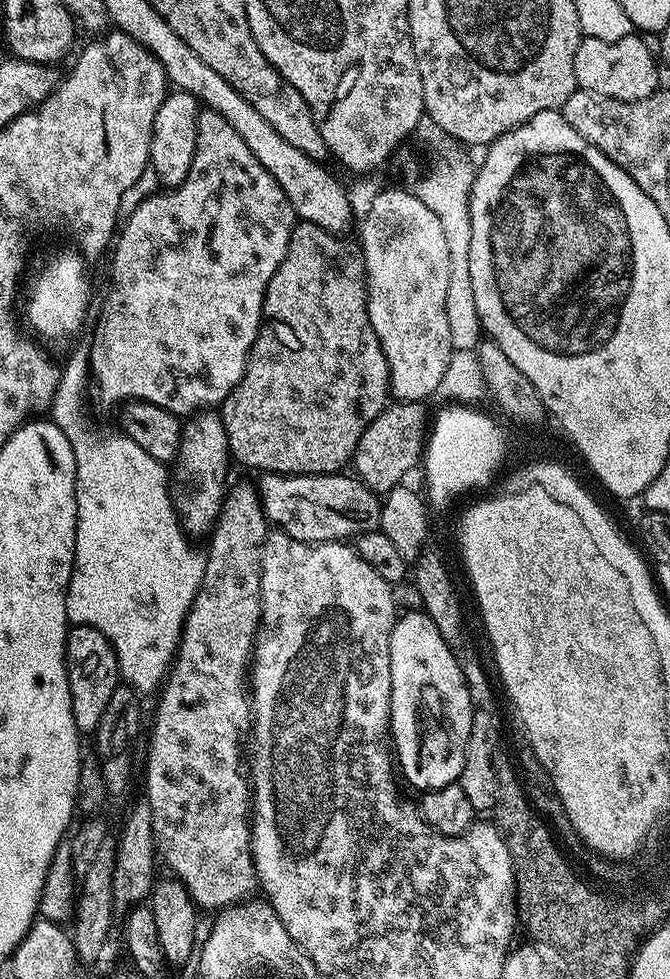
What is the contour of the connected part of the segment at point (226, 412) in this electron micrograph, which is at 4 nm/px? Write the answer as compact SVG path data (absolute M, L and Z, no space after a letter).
M248 352L248 359L252 362L252 368L244 365L244 377L240 380L240 385L233 390L219 405L218 420L222 425L223 439L228 439L228 448L232 451L232 456L240 464L245 464L248 468L261 468L259 471L264 474L283 474L286 476L326 476L336 474L341 471L344 463L351 461L356 455L356 447L370 422L378 418L378 414L385 406L383 404L256 404L256 352Z

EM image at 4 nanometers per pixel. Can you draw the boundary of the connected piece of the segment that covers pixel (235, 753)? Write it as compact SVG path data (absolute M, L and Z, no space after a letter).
M252 482L252 484L228 484L225 494L224 494L224 502L220 505L220 515L216 517L216 522L214 527L211 529L210 537L212 536L212 541L208 544L208 552L206 550L206 555L204 556L204 573L202 574L202 582L200 584L200 588L197 591L196 597L194 598L194 602L190 606L190 610L188 611L188 616L184 620L184 627L180 633L180 642L176 649L175 657L170 665L170 671L162 685L162 691L159 693L160 701L156 704L156 721L152 724L152 737L148 740L148 769L145 770L144 776L148 779L148 796L146 796L146 802L150 806L150 810L152 811L152 817L154 818L154 838L156 839L156 846L159 852L159 855L162 857L163 863L164 860L166 863L172 867L173 872L171 872L175 879L179 880L180 883L187 888L188 892L192 896L192 899L196 901L197 905L201 909L204 908L220 908L216 910L224 910L229 906L243 901L245 897L248 895L247 892L251 890L251 888L255 889L257 887L258 881L256 878L256 867L252 864L252 833L250 831L250 784L246 779L245 773L244 776L240 773L240 731L245 731L246 725L250 720L250 700L246 695L246 673L250 668L250 657L252 655L252 650L256 642L256 631L260 628L260 567L262 566L262 558L264 557L264 551L266 549L266 545L268 543L270 537L270 521L267 516L264 515L264 506L262 503L262 489L259 483Z

